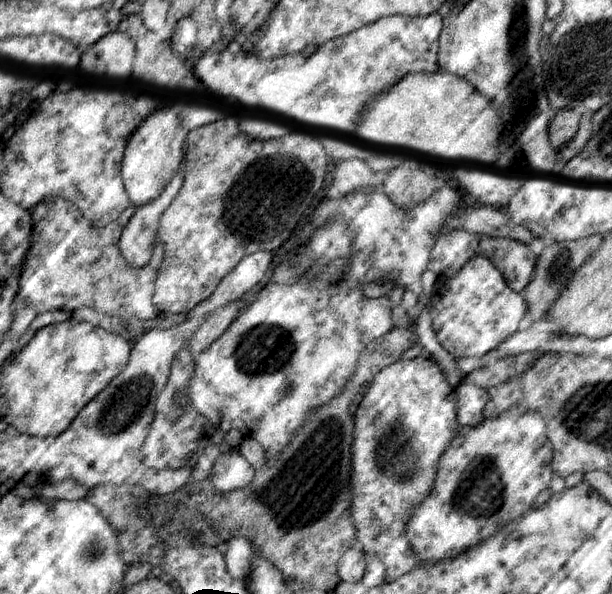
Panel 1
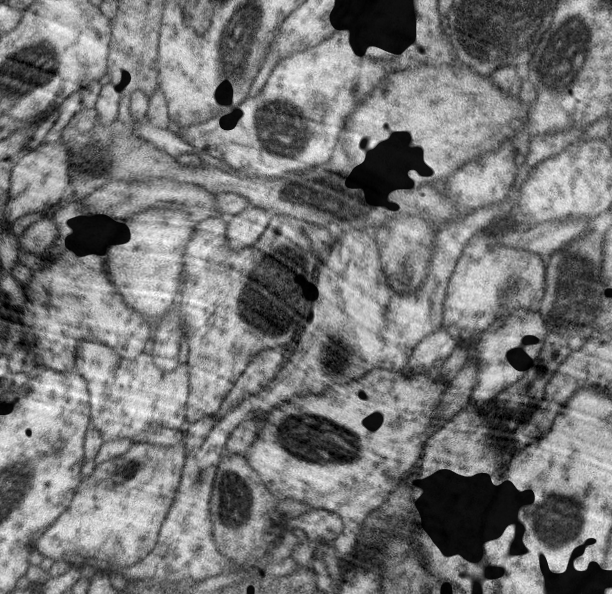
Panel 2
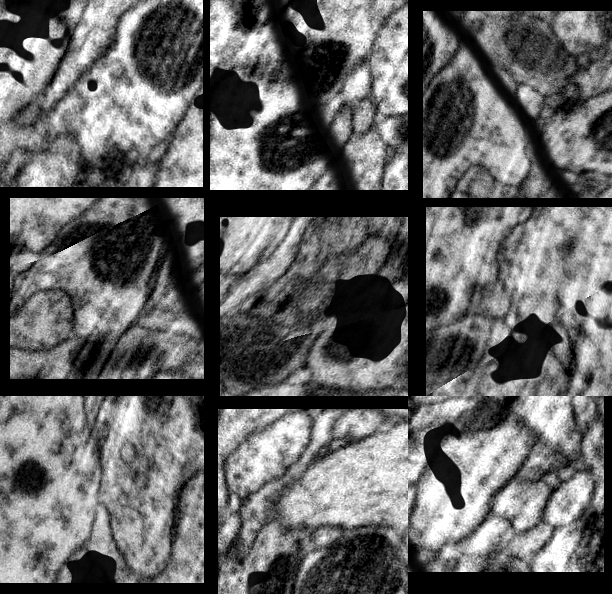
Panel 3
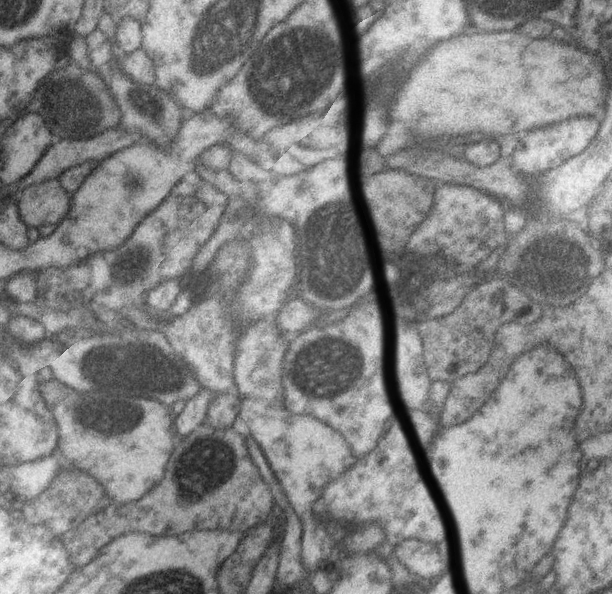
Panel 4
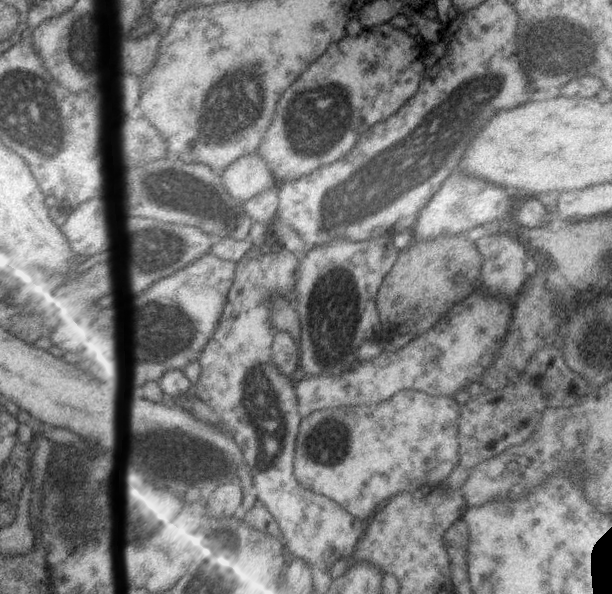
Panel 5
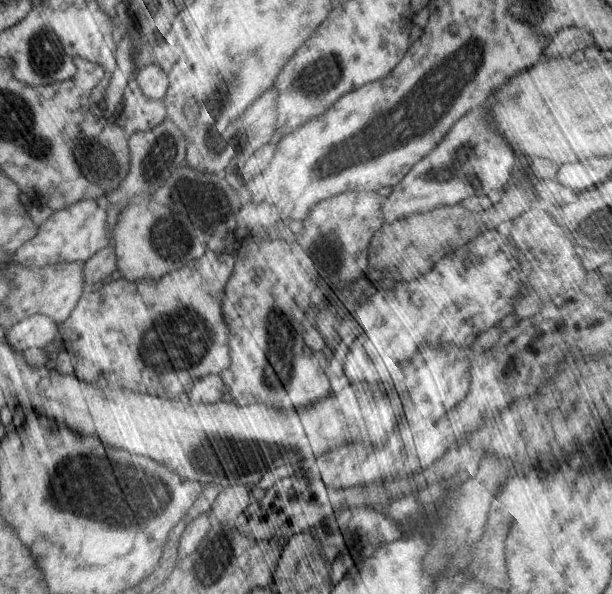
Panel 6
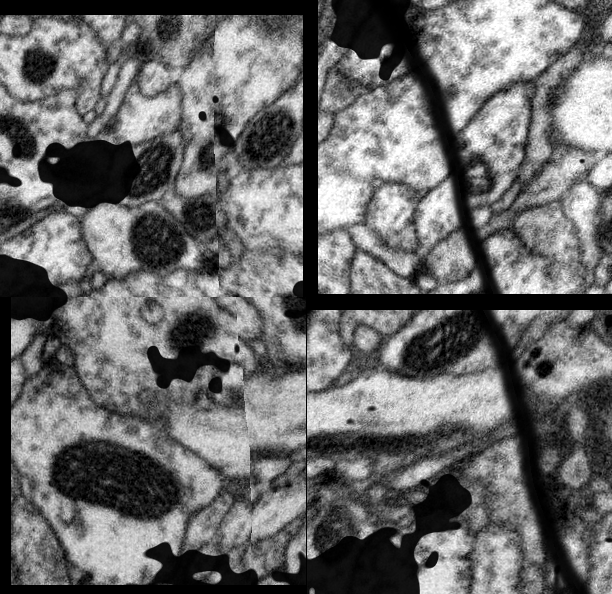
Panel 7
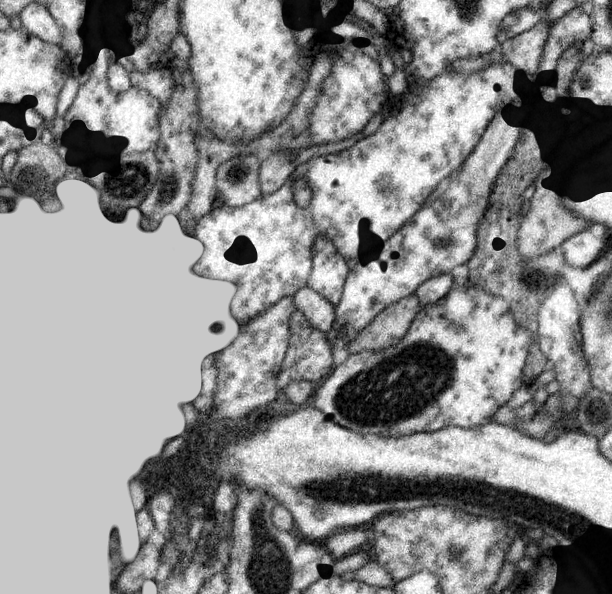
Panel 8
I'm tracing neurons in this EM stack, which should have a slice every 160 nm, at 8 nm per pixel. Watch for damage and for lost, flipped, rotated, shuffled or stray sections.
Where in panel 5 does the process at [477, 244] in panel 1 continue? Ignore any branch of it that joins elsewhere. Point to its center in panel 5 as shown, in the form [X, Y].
[506, 270]

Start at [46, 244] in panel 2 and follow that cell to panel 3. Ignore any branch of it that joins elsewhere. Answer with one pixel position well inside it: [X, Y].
[570, 500]

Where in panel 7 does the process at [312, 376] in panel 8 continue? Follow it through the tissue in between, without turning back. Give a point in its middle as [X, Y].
[375, 286]

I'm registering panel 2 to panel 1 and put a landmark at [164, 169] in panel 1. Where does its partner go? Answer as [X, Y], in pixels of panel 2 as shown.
[164, 285]

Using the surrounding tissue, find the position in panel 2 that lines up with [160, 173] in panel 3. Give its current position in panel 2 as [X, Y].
[305, 10]

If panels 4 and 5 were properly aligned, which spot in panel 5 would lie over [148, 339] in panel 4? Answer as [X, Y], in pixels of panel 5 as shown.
[152, 419]

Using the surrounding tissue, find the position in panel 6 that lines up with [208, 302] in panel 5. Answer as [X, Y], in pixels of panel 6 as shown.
[218, 301]

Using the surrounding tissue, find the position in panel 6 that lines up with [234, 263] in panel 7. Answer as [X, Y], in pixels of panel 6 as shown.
[235, 278]

